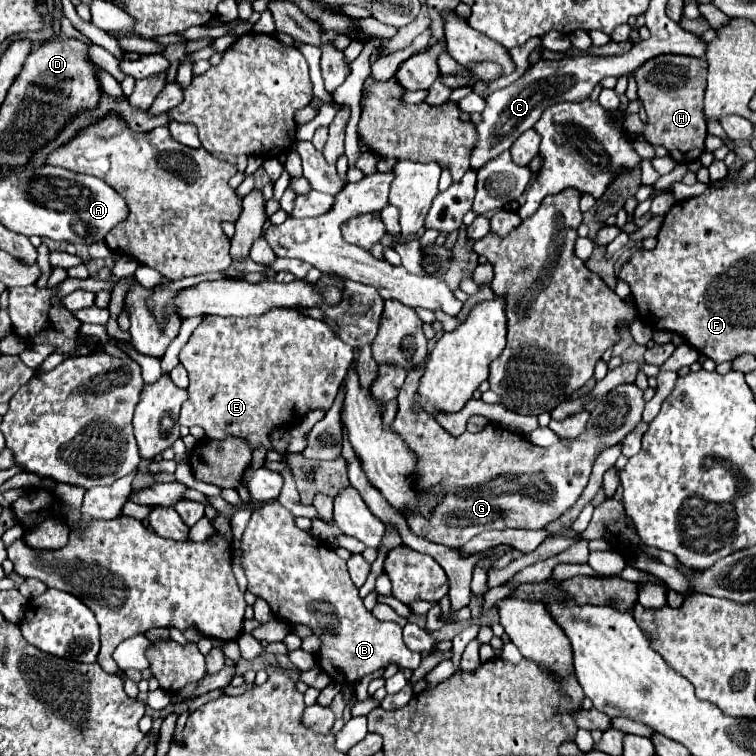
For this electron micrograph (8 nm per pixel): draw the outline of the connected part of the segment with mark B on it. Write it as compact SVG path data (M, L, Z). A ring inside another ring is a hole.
M279 502L265 504L253 510L253 516L243 534L243 568L249 580L247 590L255 596L261 596L269 602L273 614L289 624L305 624L309 626L321 640L321 650L317 652L319 666L331 676L337 684L355 684L367 674L373 674L390 664L399 664L401 668L419 668L421 654L411 652L403 644L401 626L395 622L381 622L369 610L365 610L363 600L359 596L359 588L351 582L345 560L341 560L335 550L321 544L321 540L311 534L299 530L295 526L293 514L283 508Z

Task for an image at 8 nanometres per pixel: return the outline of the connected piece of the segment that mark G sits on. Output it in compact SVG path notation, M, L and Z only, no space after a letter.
M423 366L419 370L411 370L407 374L405 384L399 390L397 402L397 416L393 420L395 432L407 442L407 446L415 452L417 458L417 480L413 482L415 492L430 490L435 496L443 496L443 500L431 510L429 518L419 512L401 510L407 524L413 534L419 534L419 538L425 538L435 544L443 544L447 548L461 548L465 542L469 542L473 536L481 534L483 530L505 530L505 528L529 528L539 530L545 528L549 522L559 518L567 508L571 508L581 492L585 490L591 474L591 466L597 458L597 454L603 448L609 448L617 442L621 442L639 422L645 408L643 390L637 384L623 384L611 390L605 398L597 400L591 406L591 426L587 428L587 434L575 438L575 440L561 440L555 446L541 448L531 442L527 442L521 434L503 430L495 424L487 424L481 432L463 432L461 436L449 434L431 414L423 412L419 408L419 394L415 392L417 382L421 378Z

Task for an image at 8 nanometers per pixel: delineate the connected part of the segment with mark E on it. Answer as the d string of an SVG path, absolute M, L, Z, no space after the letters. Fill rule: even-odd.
M271 308L261 316L207 316L181 348L179 360L189 374L189 400L181 408L181 426L197 424L205 430L207 438L221 440L227 434L235 434L247 438L251 448L259 444L271 448L269 434L275 426L294 422L296 414L305 416L315 408L331 408L353 362L353 348L337 338L321 320L309 318L299 310Z

